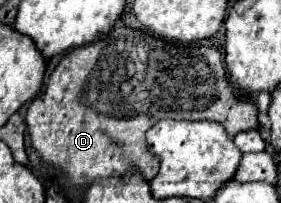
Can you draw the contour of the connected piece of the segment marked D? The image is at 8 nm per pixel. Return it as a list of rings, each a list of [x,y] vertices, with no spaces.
[[[116,26],[106,38],[68,52],[50,74],[42,96],[28,106],[26,118],[34,150],[46,164],[62,170],[72,184],[86,184],[94,178],[110,176],[124,178],[130,176],[132,166],[138,168],[146,180],[152,180],[160,160],[148,150],[146,132],[162,118],[216,120],[226,128],[230,138],[238,132],[260,130],[258,106],[250,98],[240,98],[230,84],[216,46],[168,42],[128,26]]]

